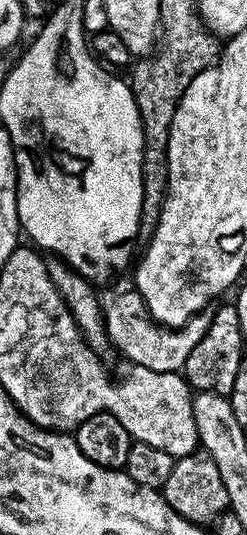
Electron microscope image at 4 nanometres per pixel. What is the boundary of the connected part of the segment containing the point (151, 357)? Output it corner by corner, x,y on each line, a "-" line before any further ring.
128,288
113,298
104,298
102,302
104,312
104,328
106,338
112,342
129,358
132,366
150,368
150,372
170,372
175,374
183,371
186,364
186,356
194,352
194,344
202,340
202,336
208,327
209,315
201,312
184,326
161,326
148,317
144,309
144,301
134,288

